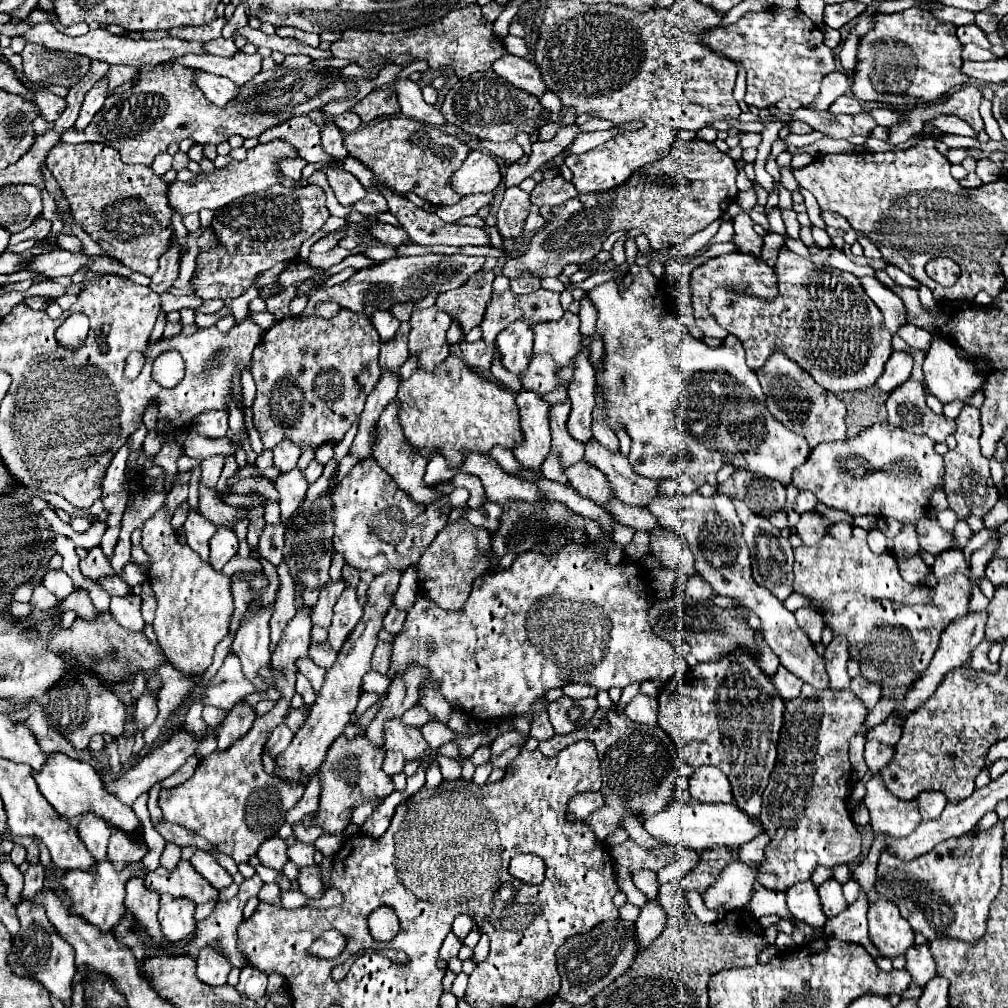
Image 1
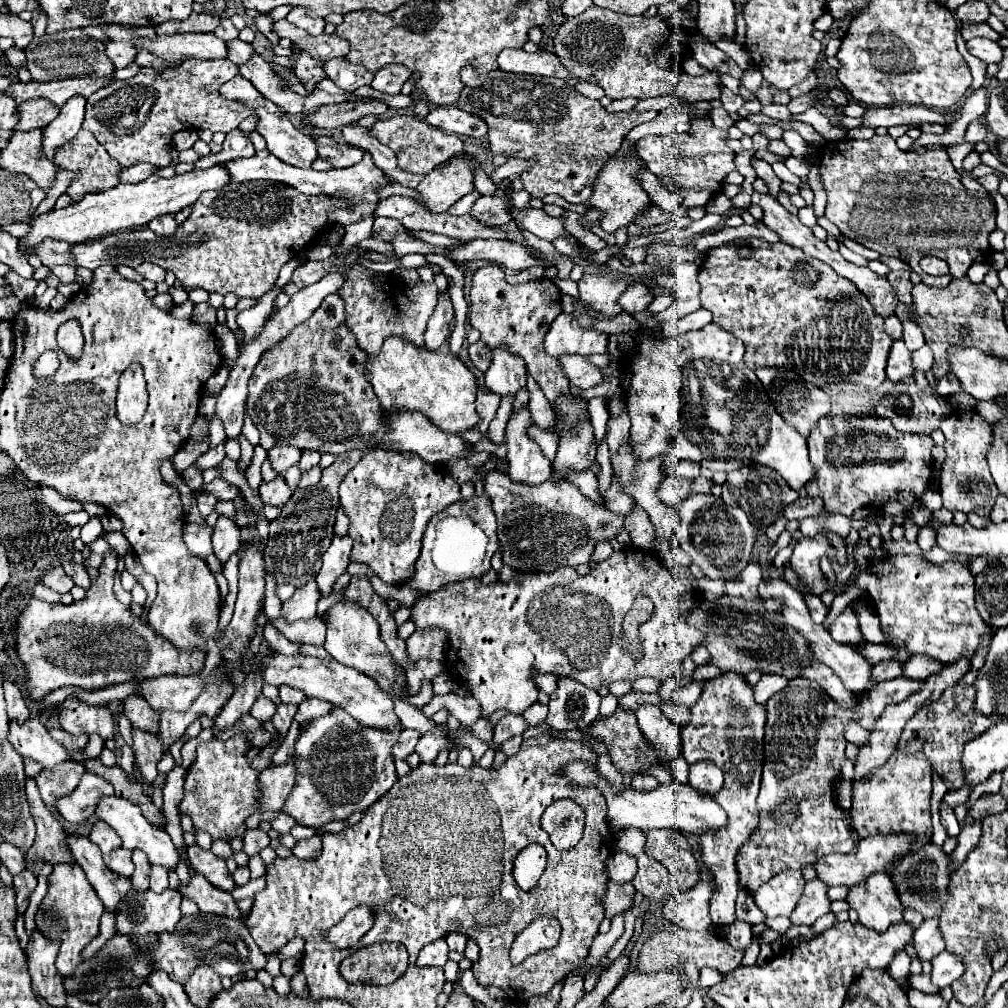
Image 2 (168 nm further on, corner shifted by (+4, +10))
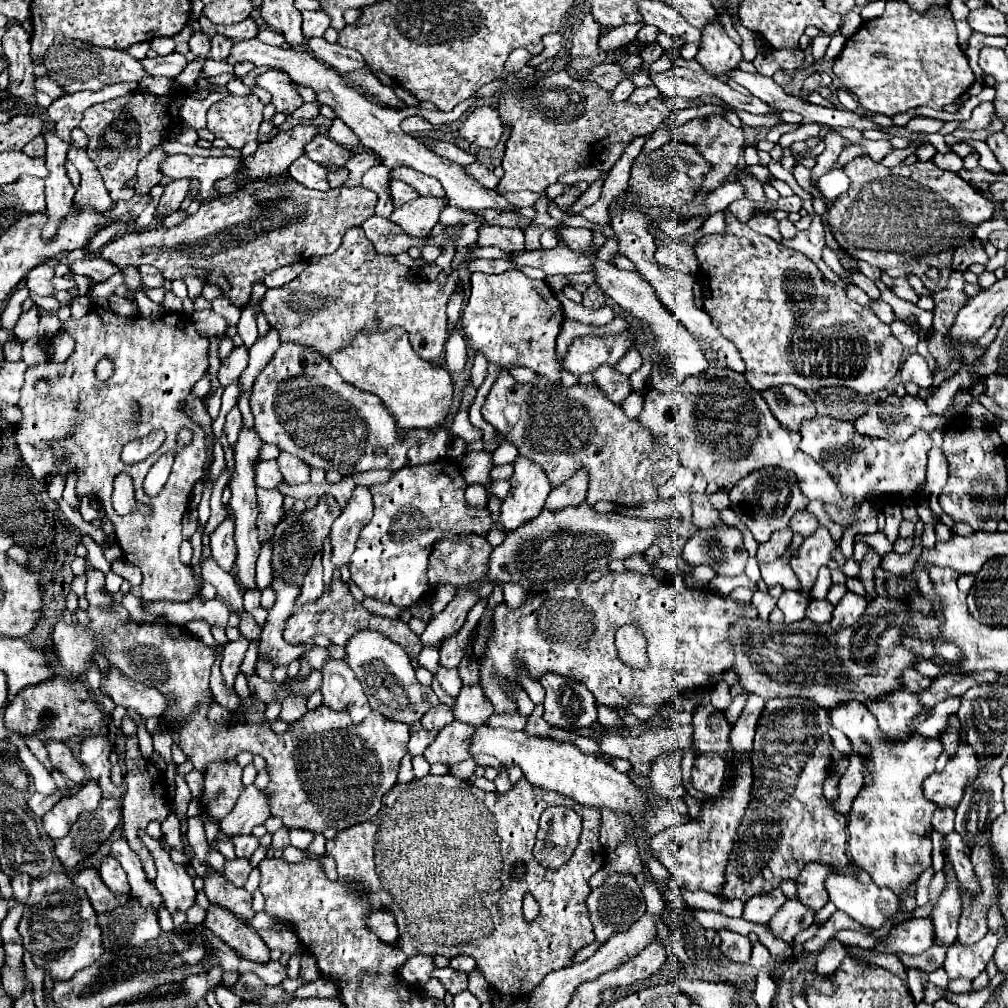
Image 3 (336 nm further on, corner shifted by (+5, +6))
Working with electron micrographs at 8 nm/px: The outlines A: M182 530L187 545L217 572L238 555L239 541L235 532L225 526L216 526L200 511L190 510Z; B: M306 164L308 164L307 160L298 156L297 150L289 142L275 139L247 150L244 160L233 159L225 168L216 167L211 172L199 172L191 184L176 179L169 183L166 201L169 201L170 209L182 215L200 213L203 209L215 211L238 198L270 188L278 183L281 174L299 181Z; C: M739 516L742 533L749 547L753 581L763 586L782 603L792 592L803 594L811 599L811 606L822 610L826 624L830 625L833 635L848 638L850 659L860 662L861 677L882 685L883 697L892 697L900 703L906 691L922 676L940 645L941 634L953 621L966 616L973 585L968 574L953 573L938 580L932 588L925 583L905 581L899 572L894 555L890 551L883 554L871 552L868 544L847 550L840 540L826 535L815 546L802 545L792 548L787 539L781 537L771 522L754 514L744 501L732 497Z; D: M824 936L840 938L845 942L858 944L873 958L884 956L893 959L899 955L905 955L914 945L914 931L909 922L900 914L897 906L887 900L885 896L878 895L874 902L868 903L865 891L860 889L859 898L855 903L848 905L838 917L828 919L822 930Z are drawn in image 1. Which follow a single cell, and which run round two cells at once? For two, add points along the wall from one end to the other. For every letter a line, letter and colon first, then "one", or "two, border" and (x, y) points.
A: two, border (218, 526), (209, 540), (208, 562)
B: two, border (297, 155), (280, 157), (276, 161), (276, 167), (282, 173)
C: two, border (794, 548), (792, 569), (794, 590)
D: two, border (869, 903), (866, 911), (867, 930), (872, 944), (882, 955)

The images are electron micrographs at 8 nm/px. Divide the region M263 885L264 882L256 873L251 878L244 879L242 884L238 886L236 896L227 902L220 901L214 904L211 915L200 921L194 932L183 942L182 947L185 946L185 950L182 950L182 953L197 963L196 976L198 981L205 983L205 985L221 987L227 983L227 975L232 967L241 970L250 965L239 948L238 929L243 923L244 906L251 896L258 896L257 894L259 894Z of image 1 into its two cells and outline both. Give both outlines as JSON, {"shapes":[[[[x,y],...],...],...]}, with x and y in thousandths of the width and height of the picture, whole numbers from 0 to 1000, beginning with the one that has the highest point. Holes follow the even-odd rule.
{"shapes":[[[[253,866],[249,871],[241,873],[240,877],[236,879],[236,886],[233,890],[225,895],[218,894],[212,897],[212,903],[209,905],[209,908],[203,911],[203,913],[198,914],[194,918],[192,925],[182,935],[181,939],[184,938],[184,942],[181,942],[181,945],[185,947],[185,949],[188,949],[190,953],[194,953],[198,942],[209,938],[210,940],[218,942],[218,944],[225,949],[225,952],[227,952],[231,960],[239,962],[243,960],[243,958],[247,958],[248,954],[242,950],[236,938],[236,922],[239,916],[241,916],[242,899],[249,889],[256,889],[255,887],[257,887],[261,878],[262,875],[260,875],[259,871]]],[[[209,938],[200,940],[194,955],[196,973],[212,979],[219,979],[225,975],[225,967],[230,962],[230,958],[218,942]]]]}

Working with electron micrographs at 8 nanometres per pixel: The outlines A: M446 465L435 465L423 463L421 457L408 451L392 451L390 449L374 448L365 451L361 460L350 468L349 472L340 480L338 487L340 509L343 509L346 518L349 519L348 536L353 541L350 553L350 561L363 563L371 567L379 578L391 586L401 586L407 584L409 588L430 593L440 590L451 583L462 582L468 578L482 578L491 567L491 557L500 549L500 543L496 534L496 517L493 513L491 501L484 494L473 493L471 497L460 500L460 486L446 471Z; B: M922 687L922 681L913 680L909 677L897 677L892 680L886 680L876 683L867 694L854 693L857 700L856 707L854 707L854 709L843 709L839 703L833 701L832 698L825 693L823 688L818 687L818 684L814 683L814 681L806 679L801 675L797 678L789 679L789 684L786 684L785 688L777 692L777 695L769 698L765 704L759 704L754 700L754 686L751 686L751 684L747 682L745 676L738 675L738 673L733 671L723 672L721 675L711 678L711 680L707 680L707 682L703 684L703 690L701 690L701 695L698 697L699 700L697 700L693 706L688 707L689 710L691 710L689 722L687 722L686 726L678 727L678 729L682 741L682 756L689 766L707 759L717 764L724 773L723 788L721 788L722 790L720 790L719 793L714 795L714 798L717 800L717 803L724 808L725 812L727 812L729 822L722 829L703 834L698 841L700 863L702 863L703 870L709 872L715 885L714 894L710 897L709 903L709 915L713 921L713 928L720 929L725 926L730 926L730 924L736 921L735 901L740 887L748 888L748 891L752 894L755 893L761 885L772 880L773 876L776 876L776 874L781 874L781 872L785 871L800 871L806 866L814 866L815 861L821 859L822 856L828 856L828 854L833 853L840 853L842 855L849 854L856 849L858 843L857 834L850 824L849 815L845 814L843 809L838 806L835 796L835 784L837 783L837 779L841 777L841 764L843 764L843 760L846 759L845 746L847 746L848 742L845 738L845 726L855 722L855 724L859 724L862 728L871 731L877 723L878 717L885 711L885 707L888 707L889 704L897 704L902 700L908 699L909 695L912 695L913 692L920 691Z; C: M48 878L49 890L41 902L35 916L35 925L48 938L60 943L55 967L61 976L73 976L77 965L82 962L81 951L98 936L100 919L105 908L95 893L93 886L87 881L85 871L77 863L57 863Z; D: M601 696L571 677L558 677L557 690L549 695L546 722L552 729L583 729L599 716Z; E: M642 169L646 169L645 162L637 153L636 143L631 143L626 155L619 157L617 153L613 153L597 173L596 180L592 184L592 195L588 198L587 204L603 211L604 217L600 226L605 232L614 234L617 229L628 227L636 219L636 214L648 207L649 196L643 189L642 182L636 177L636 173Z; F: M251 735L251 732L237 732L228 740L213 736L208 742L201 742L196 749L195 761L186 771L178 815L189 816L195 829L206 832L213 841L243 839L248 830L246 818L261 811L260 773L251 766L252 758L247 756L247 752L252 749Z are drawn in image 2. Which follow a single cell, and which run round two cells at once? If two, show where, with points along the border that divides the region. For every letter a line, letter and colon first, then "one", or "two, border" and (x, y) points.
A: two, border (460, 500), (448, 505), (426, 524), (413, 572), (406, 580), (406, 583)
B: two, border (764, 704), (763, 763), (755, 801), (758, 823), (735, 857), (740, 886)
C: one
D: one
E: one
F: one

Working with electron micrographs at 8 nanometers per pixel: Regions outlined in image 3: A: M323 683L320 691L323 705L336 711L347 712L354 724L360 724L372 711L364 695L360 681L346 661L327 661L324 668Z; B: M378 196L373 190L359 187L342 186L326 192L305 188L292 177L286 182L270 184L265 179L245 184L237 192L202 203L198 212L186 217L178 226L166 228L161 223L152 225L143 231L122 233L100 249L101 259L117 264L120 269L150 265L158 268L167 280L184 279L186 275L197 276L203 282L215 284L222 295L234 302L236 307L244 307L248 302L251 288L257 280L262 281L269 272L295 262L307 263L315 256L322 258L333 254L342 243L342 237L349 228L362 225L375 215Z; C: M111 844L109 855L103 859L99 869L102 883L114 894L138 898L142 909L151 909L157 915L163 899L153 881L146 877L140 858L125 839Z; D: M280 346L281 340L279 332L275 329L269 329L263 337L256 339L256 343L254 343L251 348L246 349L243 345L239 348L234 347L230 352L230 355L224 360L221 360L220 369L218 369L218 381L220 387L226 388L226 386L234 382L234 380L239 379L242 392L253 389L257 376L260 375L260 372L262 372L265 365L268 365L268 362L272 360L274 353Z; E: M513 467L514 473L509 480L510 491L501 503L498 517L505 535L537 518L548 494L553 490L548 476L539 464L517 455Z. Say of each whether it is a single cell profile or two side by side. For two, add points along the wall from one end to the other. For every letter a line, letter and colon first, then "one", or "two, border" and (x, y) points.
A: one
B: one
C: two, border (109, 855), (111, 854), (124, 870), (130, 894)
D: two, border (248, 349), (248, 361), (238, 376), (239, 378)
E: one

